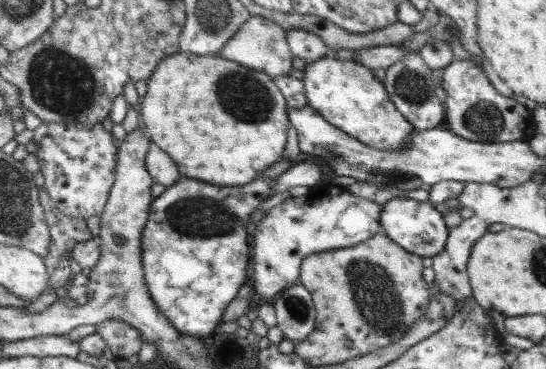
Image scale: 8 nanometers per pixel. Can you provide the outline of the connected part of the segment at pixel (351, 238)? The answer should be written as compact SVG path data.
M319 183L311 186L306 195L290 196L281 204L266 211L267 214L251 228L253 251L250 259L253 262L253 289L261 299L273 299L288 286L299 283L300 265L304 257L311 253L321 253L333 249L351 247L383 233L381 229L381 205L375 201L351 195L349 191L333 183Z

